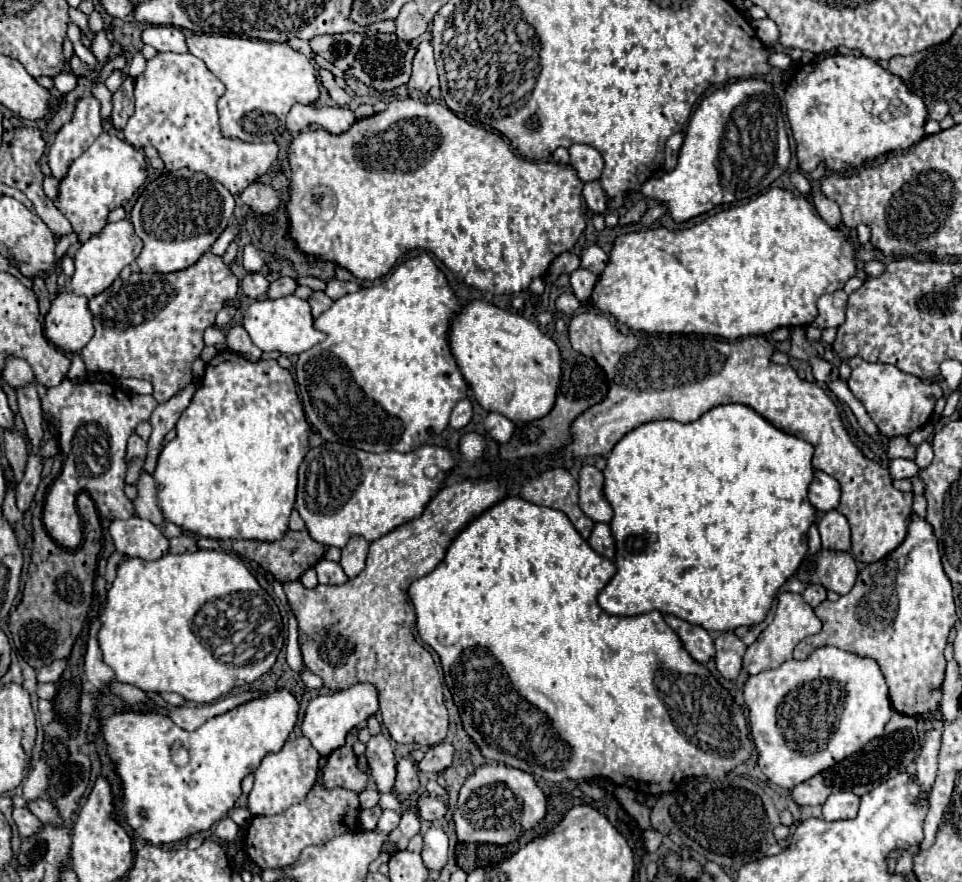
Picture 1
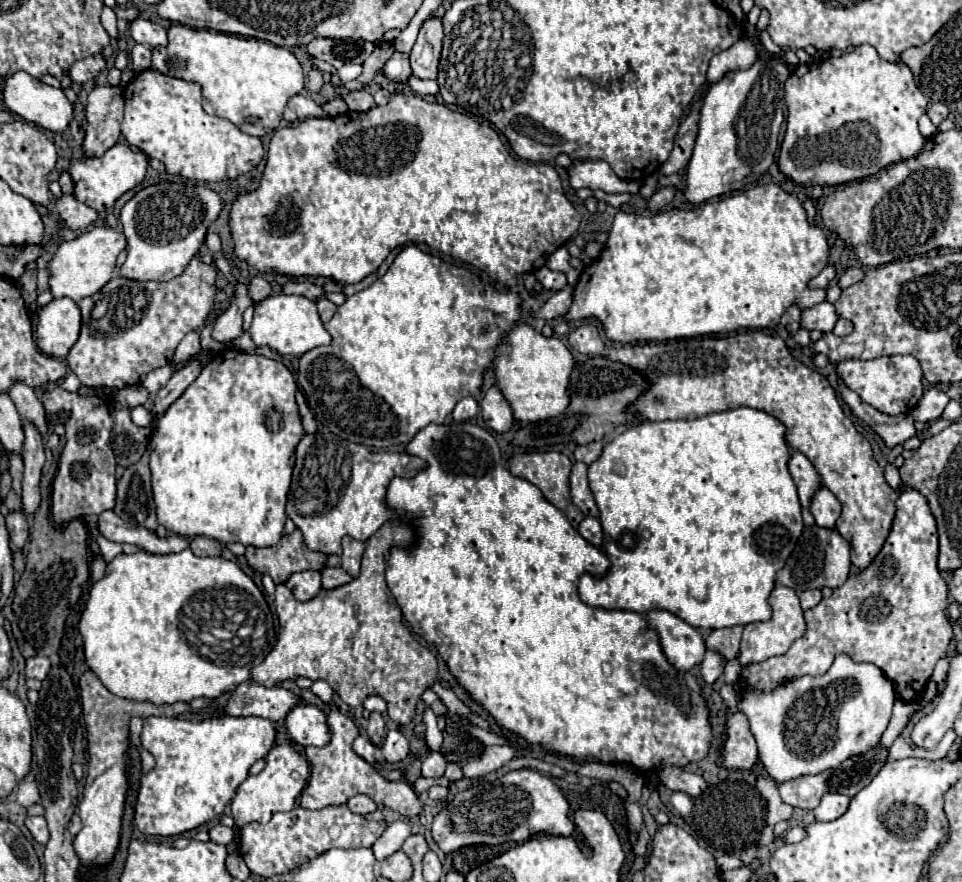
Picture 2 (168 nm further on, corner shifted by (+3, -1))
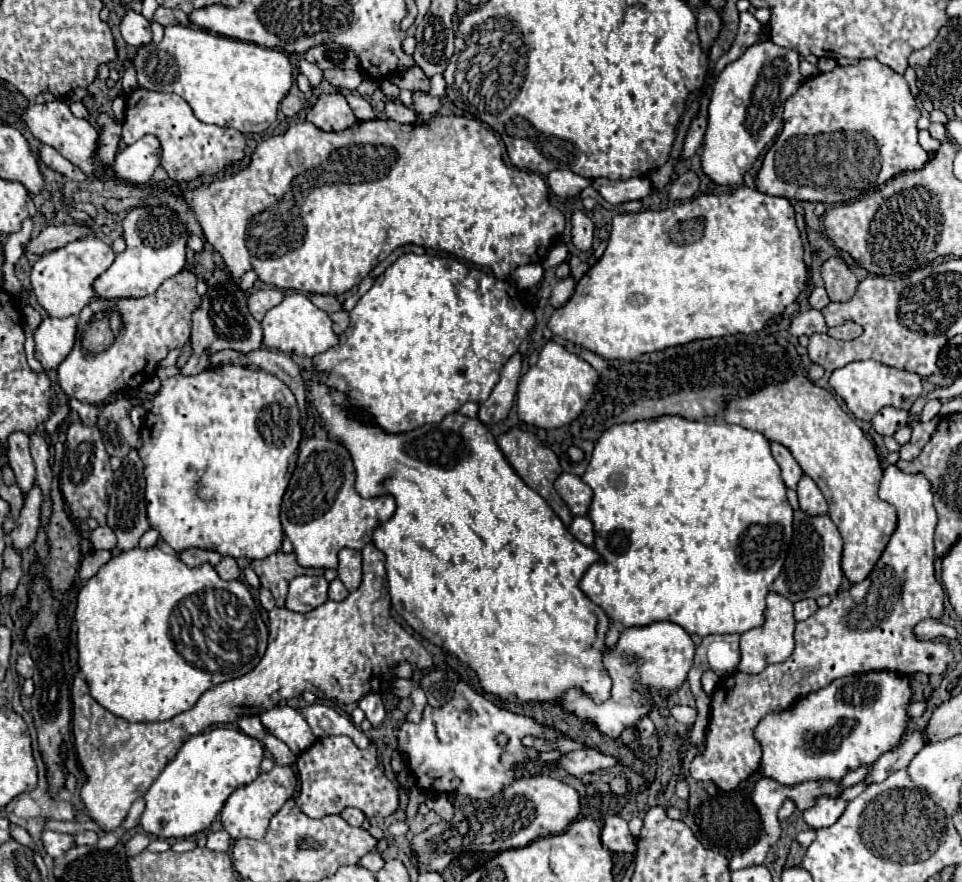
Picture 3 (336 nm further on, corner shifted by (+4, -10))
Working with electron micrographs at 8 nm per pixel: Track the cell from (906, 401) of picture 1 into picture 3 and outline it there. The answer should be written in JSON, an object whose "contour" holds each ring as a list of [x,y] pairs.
{"contour":[[[862,360],[862,362],[850,362],[838,370],[832,372],[830,376],[830,386],[842,400],[846,402],[848,410],[858,418],[858,420],[872,420],[872,416],[882,408],[882,406],[898,406],[902,410],[910,410],[916,398],[922,392],[922,380],[918,374],[898,370],[874,360]]]}

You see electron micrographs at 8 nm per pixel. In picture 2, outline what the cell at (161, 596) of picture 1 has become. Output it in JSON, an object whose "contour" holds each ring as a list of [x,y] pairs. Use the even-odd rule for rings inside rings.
{"contour":[[[189,549],[181,551],[181,553],[171,553],[171,555],[149,555],[145,551],[137,551],[133,555],[117,555],[109,565],[107,565],[107,573],[101,581],[93,583],[91,593],[89,593],[89,601],[85,605],[85,611],[81,615],[79,621],[79,633],[83,637],[85,643],[85,663],[89,665],[91,671],[97,673],[97,677],[103,681],[103,685],[107,685],[107,689],[111,689],[111,693],[119,695],[119,697],[127,697],[133,701],[151,701],[151,703],[177,703],[177,701],[191,701],[197,697],[205,697],[205,699],[217,699],[227,691],[233,691],[239,683],[247,681],[251,677],[251,669],[255,665],[259,665],[273,649],[277,637],[275,637],[275,625],[273,625],[273,615],[269,611],[269,605],[263,597],[263,593],[257,589],[257,585],[253,583],[253,579],[249,579],[235,562],[223,557],[197,557],[193,555]],[[235,613],[245,613],[245,621],[239,625],[239,629],[235,631],[235,635],[231,635],[229,639],[217,639],[215,635],[211,635],[211,631],[215,629],[215,621],[219,619],[219,627],[223,627],[223,621],[231,621],[231,617]]]}

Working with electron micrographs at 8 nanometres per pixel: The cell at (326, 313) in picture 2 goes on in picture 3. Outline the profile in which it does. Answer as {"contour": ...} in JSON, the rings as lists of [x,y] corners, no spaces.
{"contour":[[[342,310],[342,312],[334,312],[330,318],[332,318],[332,322],[334,322],[334,332],[336,332],[338,336],[344,334],[344,330],[348,328],[348,322],[350,322],[348,312],[346,312],[346,310]]]}

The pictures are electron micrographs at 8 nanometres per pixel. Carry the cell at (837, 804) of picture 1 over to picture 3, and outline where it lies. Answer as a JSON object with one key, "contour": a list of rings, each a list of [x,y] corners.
{"contour":[[[824,796],[824,798],[818,798],[814,806],[804,810],[804,820],[814,830],[828,828],[842,816],[844,810],[846,810],[846,802],[844,800]]]}

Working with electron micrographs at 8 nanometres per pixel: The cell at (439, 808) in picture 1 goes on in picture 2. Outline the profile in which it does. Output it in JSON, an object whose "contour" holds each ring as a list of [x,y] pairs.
{"contour":[[[335,707],[331,709],[327,723],[331,725],[331,741],[325,747],[305,747],[307,759],[311,763],[311,777],[307,787],[301,793],[301,807],[305,809],[323,809],[327,805],[339,805],[339,803],[347,803],[353,795],[357,793],[365,793],[369,795],[377,805],[385,805],[391,807],[393,811],[401,813],[403,817],[411,819],[411,817],[419,817],[423,811],[423,803],[417,797],[417,793],[413,791],[411,785],[403,783],[403,781],[387,781],[385,777],[381,777],[367,761],[363,761],[353,749],[353,739],[359,735],[355,723],[347,717],[341,715]]]}

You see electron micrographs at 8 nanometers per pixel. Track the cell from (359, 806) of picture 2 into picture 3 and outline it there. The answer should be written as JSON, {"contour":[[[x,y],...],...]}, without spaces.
{"contour":[[[344,808],[342,814],[340,814],[350,826],[362,826],[364,824],[364,814],[358,810],[358,808]]]}

